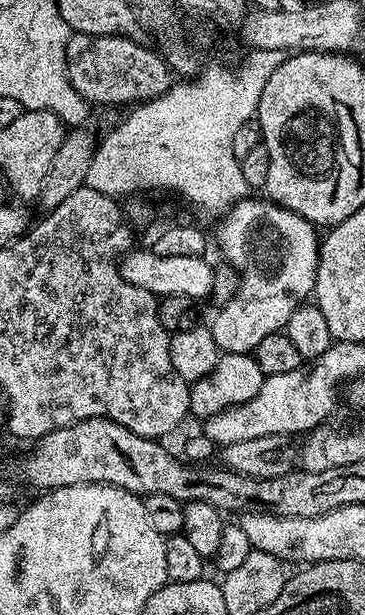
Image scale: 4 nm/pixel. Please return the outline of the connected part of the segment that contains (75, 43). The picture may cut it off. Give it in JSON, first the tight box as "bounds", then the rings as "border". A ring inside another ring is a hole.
{"bounds":[66,33,160,107],"border":[[[71,33],[70,43],[66,46],[66,75],[68,80],[72,84],[72,88],[76,88],[76,92],[81,98],[86,99],[87,103],[93,104],[94,102],[98,106],[126,106],[129,107],[131,104],[141,104],[143,102],[150,101],[151,98],[158,97],[160,93],[160,85],[158,86],[158,62],[160,66],[160,58],[154,54],[150,54],[150,50],[146,46],[141,46],[140,43],[134,42],[133,37],[123,36],[120,34],[105,34],[104,36],[96,36],[95,34],[75,34]]]}

